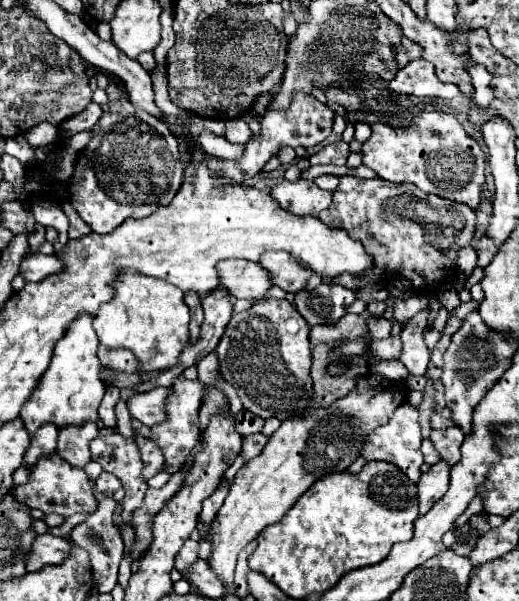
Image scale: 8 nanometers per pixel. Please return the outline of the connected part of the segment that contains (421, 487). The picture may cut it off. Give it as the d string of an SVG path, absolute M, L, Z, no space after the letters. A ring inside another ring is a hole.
M438 461L430 467L428 473L422 475L422 481L418 483L418 505L420 505L420 515L430 509L448 489L450 483L450 465L446 461Z

